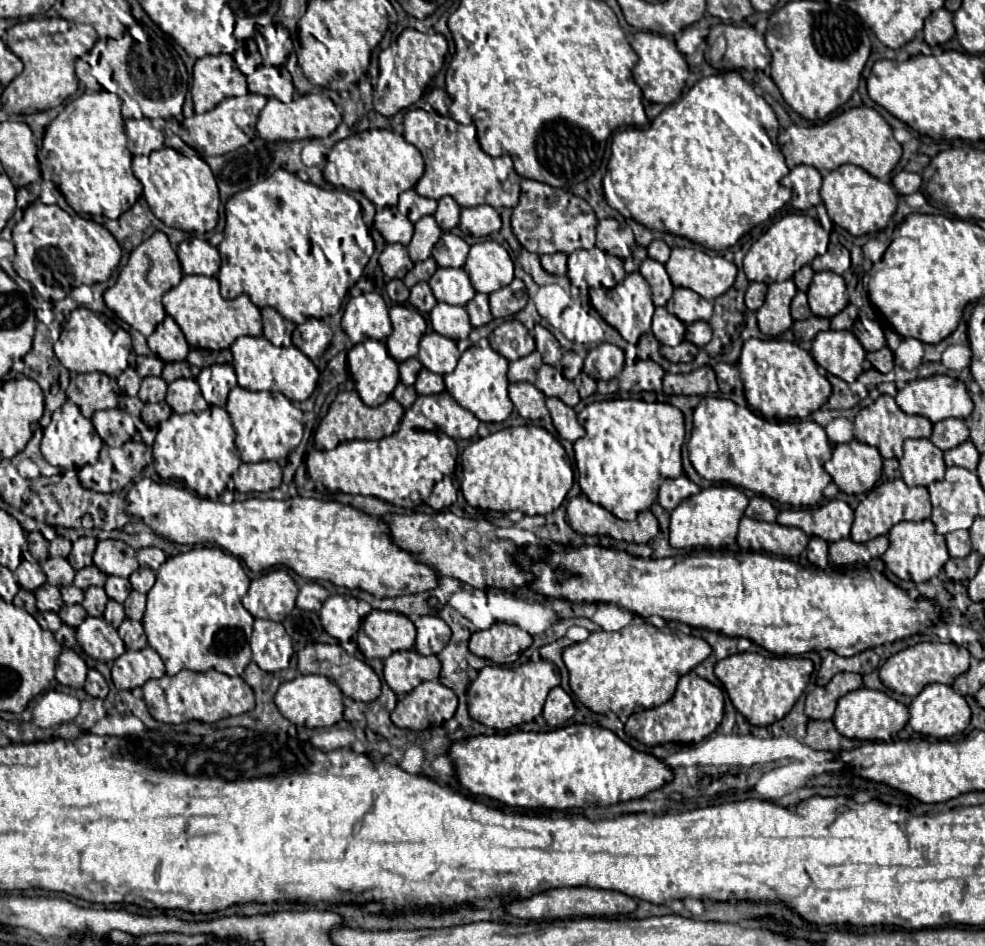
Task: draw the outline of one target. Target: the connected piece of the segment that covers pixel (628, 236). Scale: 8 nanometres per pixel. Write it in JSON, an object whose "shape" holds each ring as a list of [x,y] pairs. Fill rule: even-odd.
{"shape":[[[614,218],[600,220],[596,228],[596,246],[624,260],[632,254],[632,246],[634,246],[632,228],[628,224],[620,224]]]}

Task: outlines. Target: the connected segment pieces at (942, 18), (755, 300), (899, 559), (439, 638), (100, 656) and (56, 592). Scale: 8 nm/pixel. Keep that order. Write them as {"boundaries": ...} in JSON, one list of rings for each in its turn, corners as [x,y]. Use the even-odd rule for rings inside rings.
{"boundaries":[[[[940,8],[932,12],[932,16],[924,24],[924,40],[930,47],[943,45],[954,36],[954,24],[952,24],[952,12],[946,8]]],[[[750,282],[748,290],[746,290],[746,308],[758,310],[764,304],[764,296],[766,296],[766,284]]],[[[902,520],[892,526],[888,538],[890,538],[890,548],[884,552],[882,560],[890,568],[890,572],[896,574],[900,580],[912,580],[916,584],[926,582],[932,576],[936,576],[950,558],[944,536],[934,530],[934,524],[930,520],[922,520],[922,522]]],[[[420,616],[414,622],[418,636],[416,636],[416,650],[424,656],[438,654],[450,640],[450,628],[438,616]]],[[[88,616],[76,628],[76,640],[90,658],[100,662],[112,662],[126,652],[116,628],[112,628],[104,618]]],[[[42,584],[36,592],[34,592],[36,600],[38,600],[38,610],[54,610],[58,612],[62,606],[62,598],[60,598],[60,588],[58,586],[50,586],[50,584]]]]}

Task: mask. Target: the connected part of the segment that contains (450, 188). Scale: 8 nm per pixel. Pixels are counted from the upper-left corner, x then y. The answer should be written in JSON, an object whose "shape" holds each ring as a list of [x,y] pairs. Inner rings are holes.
{"shape":[[[410,108],[404,114],[404,138],[420,150],[426,162],[426,172],[414,188],[420,196],[432,200],[452,196],[462,208],[480,204],[490,204],[492,208],[512,208],[518,204],[520,176],[512,166],[512,158],[508,154],[498,158],[488,156],[478,144],[474,124],[464,126],[435,111]]]}

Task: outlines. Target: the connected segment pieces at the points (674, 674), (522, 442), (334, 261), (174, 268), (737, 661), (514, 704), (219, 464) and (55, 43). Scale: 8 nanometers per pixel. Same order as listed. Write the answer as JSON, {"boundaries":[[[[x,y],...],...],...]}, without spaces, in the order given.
{"boundaries":[[[[644,622],[630,624],[618,632],[592,632],[586,642],[564,650],[564,664],[570,672],[570,688],[586,708],[596,714],[614,712],[616,716],[630,716],[668,702],[680,676],[694,670],[710,652],[712,648],[704,638]]],[[[538,426],[504,428],[486,438],[478,438],[458,459],[460,490],[466,502],[480,510],[520,510],[528,516],[550,514],[564,502],[574,484],[574,468],[562,444]]],[[[276,170],[270,178],[234,194],[226,204],[224,240],[218,246],[222,256],[222,268],[218,272],[222,298],[248,294],[258,308],[270,306],[294,324],[336,314],[348,288],[358,282],[375,251],[369,227],[362,220],[362,208],[348,193],[346,189],[336,187],[325,190],[310,182],[302,182],[296,174]]],[[[156,232],[148,240],[144,240],[140,246],[136,246],[130,254],[128,264],[120,270],[120,276],[112,288],[104,292],[106,306],[116,312],[116,316],[124,322],[128,322],[134,330],[138,330],[144,336],[150,336],[154,328],[164,320],[166,312],[162,306],[162,296],[170,288],[178,286],[182,280],[182,266],[178,262],[176,252],[172,250],[168,236],[164,232]]],[[[742,652],[728,656],[716,664],[716,676],[726,688],[734,708],[754,726],[770,726],[782,720],[802,696],[814,666],[808,658],[796,656],[762,656],[756,652]]],[[[530,661],[516,668],[492,664],[482,668],[476,680],[470,684],[468,712],[474,720],[482,722],[492,730],[508,730],[512,726],[532,722],[536,716],[540,716],[544,708],[544,700],[554,686],[560,686],[560,674],[552,662]]],[[[210,406],[200,414],[172,414],[160,424],[152,445],[153,466],[162,480],[182,480],[190,490],[208,500],[218,500],[232,472],[242,464],[234,446],[234,426],[224,408]]],[[[55,14],[54,18],[34,18],[14,24],[8,30],[8,48],[22,60],[24,72],[16,76],[2,94],[2,108],[8,114],[34,114],[56,108],[78,90],[74,62],[96,42],[96,30],[84,24],[72,24]]]]}

